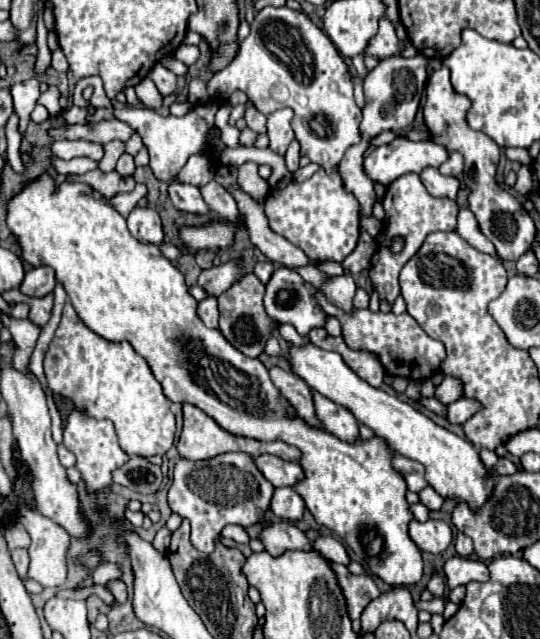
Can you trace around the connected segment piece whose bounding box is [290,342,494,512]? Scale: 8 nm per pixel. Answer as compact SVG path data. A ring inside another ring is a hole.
M306 342L306 346L302 348L290 346L290 362L292 370L310 388L318 390L322 396L334 400L336 404L348 408L356 416L356 420L370 426L374 434L382 436L394 452L420 462L426 468L428 484L444 500L466 502L470 510L478 512L494 492L494 480L482 464L478 450L468 440L434 424L426 414L416 410L410 402L400 400L396 394L366 384L362 378L358 378L358 374L352 368L346 366L340 354L326 352Z

